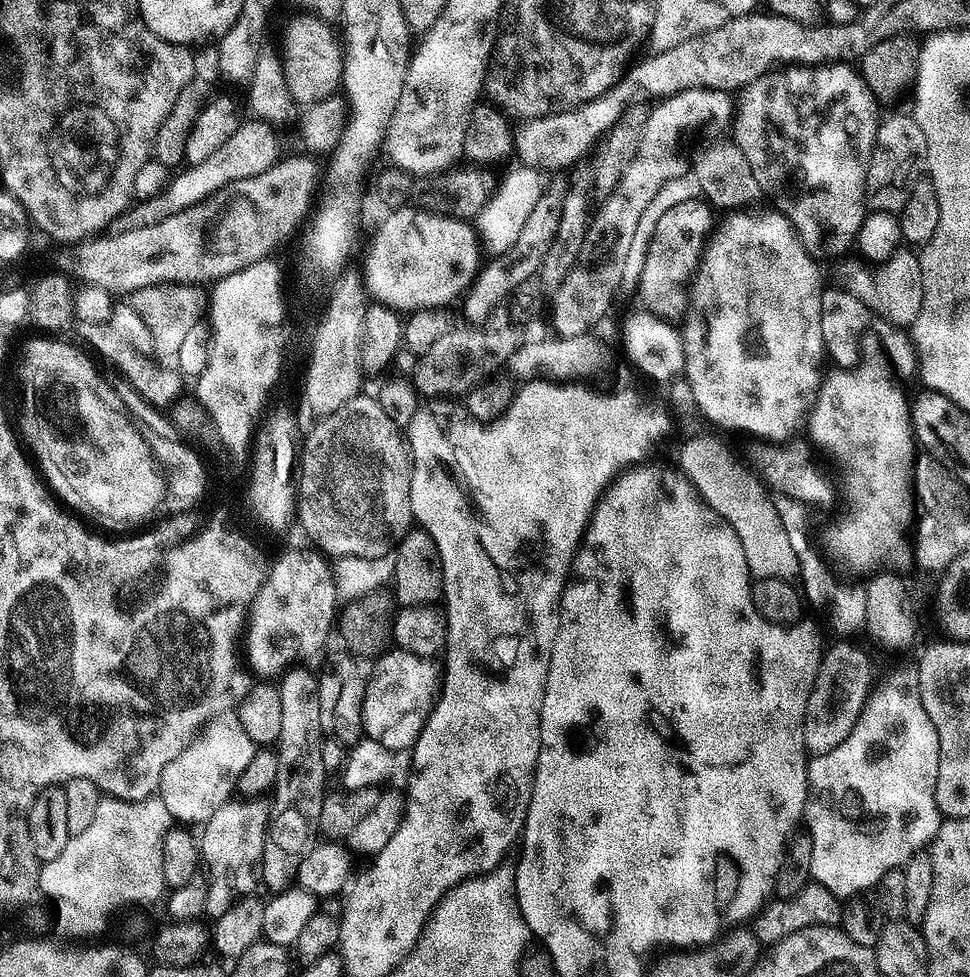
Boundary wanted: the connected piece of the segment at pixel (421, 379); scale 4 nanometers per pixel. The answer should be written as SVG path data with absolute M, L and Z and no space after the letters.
M511 323L506 330L495 331L485 326L454 326L450 330L450 334L445 334L441 340L430 350L426 350L424 356L419 357L416 363L416 376L414 375L414 383L416 391L424 398L456 398L456 395L467 394L484 383L485 380L495 377L499 368L503 369L507 365L508 360L518 350L526 340L526 336L519 332L517 325Z

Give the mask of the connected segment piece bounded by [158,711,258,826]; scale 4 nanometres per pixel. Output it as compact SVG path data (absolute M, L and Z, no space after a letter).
M235 711L208 721L191 742L162 770L158 795L160 801L170 810L173 821L184 826L202 826L228 800L233 799L236 783L246 770L250 758L254 758L257 745L242 730L242 722Z

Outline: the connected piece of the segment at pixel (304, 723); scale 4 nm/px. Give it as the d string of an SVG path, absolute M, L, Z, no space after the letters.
M293 666L278 680L282 730L275 749L278 758L278 778L274 789L276 801L273 799L270 804L268 833L264 835L265 849L262 850L261 860L261 881L272 894L293 887L302 858L306 858L306 854L316 847L322 802L326 795L326 773L322 766L322 746L326 737L322 730L322 718L318 714L320 682L315 671L307 672L304 668L307 667Z

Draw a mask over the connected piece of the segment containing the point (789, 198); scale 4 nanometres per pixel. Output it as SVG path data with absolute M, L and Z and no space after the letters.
M829 62L827 64L817 64L815 66L784 66L779 70L768 72L762 78L750 82L739 93L738 103L734 108L734 119L730 124L730 132L733 132L734 142L746 154L746 162L750 162L750 170L754 170L754 178L758 178L758 186L765 197L769 196L773 200L775 211L780 212L792 223L792 229L798 234L802 246L817 261L825 262L831 256L840 258L844 252L856 243L856 235L862 226L866 215L866 205L864 202L864 191L866 190L866 170L870 166L870 158L874 150L874 138L876 137L876 126L878 115L878 101L876 95L866 86L863 76L851 63Z

